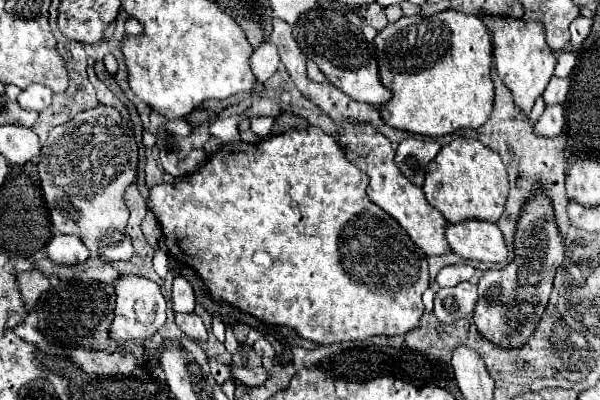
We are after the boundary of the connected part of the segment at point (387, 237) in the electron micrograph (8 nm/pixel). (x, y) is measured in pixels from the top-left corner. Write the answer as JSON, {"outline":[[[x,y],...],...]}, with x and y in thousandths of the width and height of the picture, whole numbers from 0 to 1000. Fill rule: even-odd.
{"outline":[[[512,318],[512,323],[482,323],[468,338],[452,338],[445,348],[432,348],[428,358],[375,358],[365,378],[358,378],[328,428],[292,443],[288,458],[265,458],[248,473],[245,518],[255,528],[255,538],[265,553],[265,568],[272,588],[278,593],[278,628],[288,648],[315,658],[325,668],[325,683],[338,698],[342,723],[348,743],[362,758],[382,758],[422,793],[428,793],[438,808],[448,813],[475,813],[492,823],[502,843],[548,863],[548,858],[572,858],[572,853],[592,853],[592,848],[612,848],[622,838],[675,838],[678,828],[692,823],[698,813],[698,798],[708,778],[702,738],[715,718],[715,673],[712,673],[712,643],[708,633],[685,603],[685,593],[675,583],[675,573],[635,518],[628,518],[612,493],[612,463],[615,443],[595,423],[585,403],[578,403],[572,373],[565,373],[562,353],[538,333],[532,318]],[[648,688],[658,688],[665,703],[662,713],[648,713],[642,698]]]}

